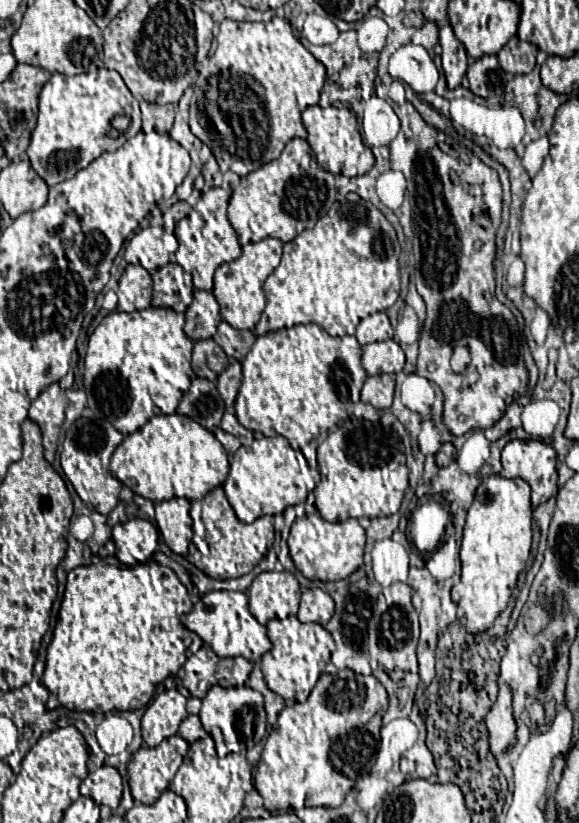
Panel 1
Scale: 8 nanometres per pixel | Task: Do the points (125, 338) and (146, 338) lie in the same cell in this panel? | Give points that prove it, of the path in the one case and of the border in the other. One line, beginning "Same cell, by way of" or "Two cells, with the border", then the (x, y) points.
Same cell, by way of (137, 334)

